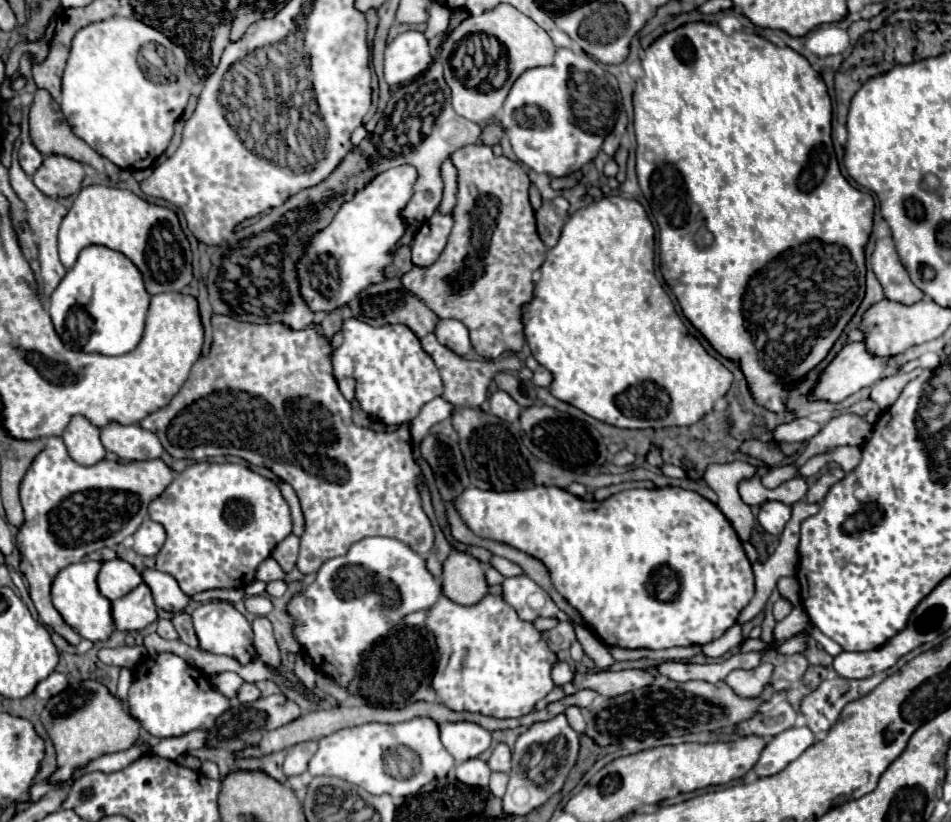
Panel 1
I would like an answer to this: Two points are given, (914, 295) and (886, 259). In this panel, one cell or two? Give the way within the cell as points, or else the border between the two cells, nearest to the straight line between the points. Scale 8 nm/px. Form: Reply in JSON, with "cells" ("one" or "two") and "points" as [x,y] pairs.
{"cells":"one","points":[[900,277]]}

